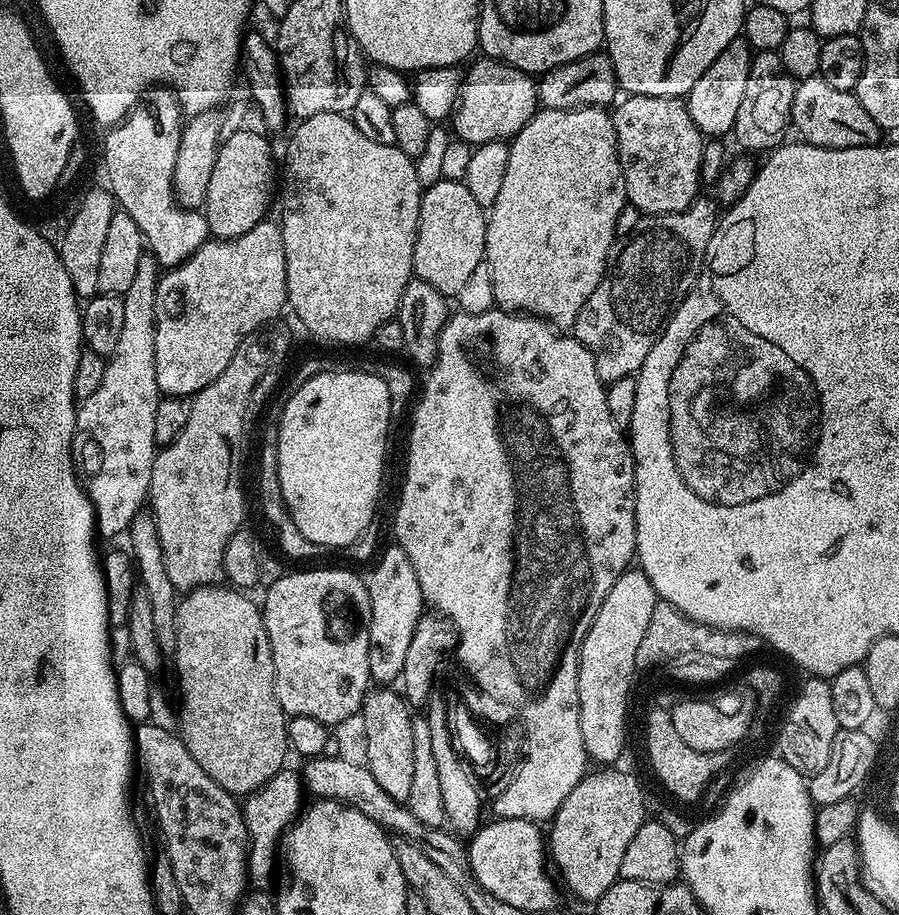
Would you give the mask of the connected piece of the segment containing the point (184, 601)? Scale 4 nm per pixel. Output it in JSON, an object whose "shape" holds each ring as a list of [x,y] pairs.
{"shape":[[[219,583],[207,584],[204,588],[193,588],[190,592],[185,592],[179,597],[176,613],[178,622],[176,623],[176,633],[178,642],[174,659],[176,659],[176,676],[180,679],[180,728],[178,735],[184,740],[186,748],[194,756],[196,762],[206,774],[210,776],[222,788],[228,791],[235,798],[247,798],[261,788],[274,774],[278,774],[280,769],[285,767],[287,756],[290,756],[288,747],[288,716],[282,710],[278,702],[276,693],[276,683],[274,682],[274,658],[270,650],[270,638],[266,634],[264,625],[264,613],[261,605],[251,600],[251,595],[237,590],[231,586],[220,588]]]}

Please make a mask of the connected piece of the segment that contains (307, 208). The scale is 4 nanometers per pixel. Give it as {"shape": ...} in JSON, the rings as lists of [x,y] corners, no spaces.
{"shape":[[[331,112],[330,114],[314,114],[303,117],[300,124],[292,132],[288,140],[288,161],[284,168],[284,185],[278,188],[278,204],[280,200],[280,233],[284,243],[284,257],[286,258],[286,290],[288,291],[287,307],[292,308],[294,315],[300,319],[300,324],[312,336],[320,340],[329,340],[332,344],[364,344],[375,337],[387,320],[393,319],[399,313],[402,302],[402,292],[409,280],[413,279],[412,259],[414,258],[414,246],[418,234],[418,222],[420,221],[420,198],[422,195],[422,183],[416,173],[413,157],[407,156],[401,148],[395,144],[383,144],[366,138],[358,126],[343,112]]]}

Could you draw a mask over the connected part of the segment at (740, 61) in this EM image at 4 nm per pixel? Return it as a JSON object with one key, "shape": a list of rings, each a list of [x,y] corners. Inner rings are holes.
{"shape":[[[738,38],[710,62],[710,67],[698,82],[688,91],[686,103],[690,118],[694,118],[694,126],[705,138],[724,138],[731,133],[736,126],[738,110],[742,106],[742,97],[746,90],[746,78],[750,78],[750,66],[754,50],[747,40]]]}

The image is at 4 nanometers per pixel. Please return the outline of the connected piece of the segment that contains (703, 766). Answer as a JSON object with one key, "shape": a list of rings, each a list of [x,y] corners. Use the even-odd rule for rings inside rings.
{"shape":[[[653,707],[644,724],[644,748],[648,751],[648,764],[660,784],[676,800],[692,804],[708,788],[708,783],[724,768],[730,758],[728,752],[703,752],[694,750],[682,742],[678,730],[674,730],[674,718],[666,708]]]}

